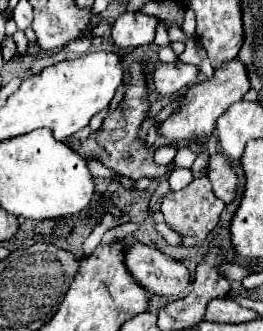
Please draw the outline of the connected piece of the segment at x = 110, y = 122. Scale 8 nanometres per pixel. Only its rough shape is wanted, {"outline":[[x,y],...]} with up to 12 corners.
{"outline":[[129,65],[123,101],[87,141],[67,139],[85,159],[129,179],[157,179],[157,165],[139,137],[149,111],[145,65]]}

